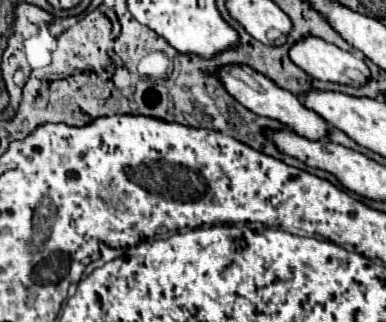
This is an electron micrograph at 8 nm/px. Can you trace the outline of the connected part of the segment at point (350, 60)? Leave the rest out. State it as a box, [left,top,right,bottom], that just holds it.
[289,34,369,86]

